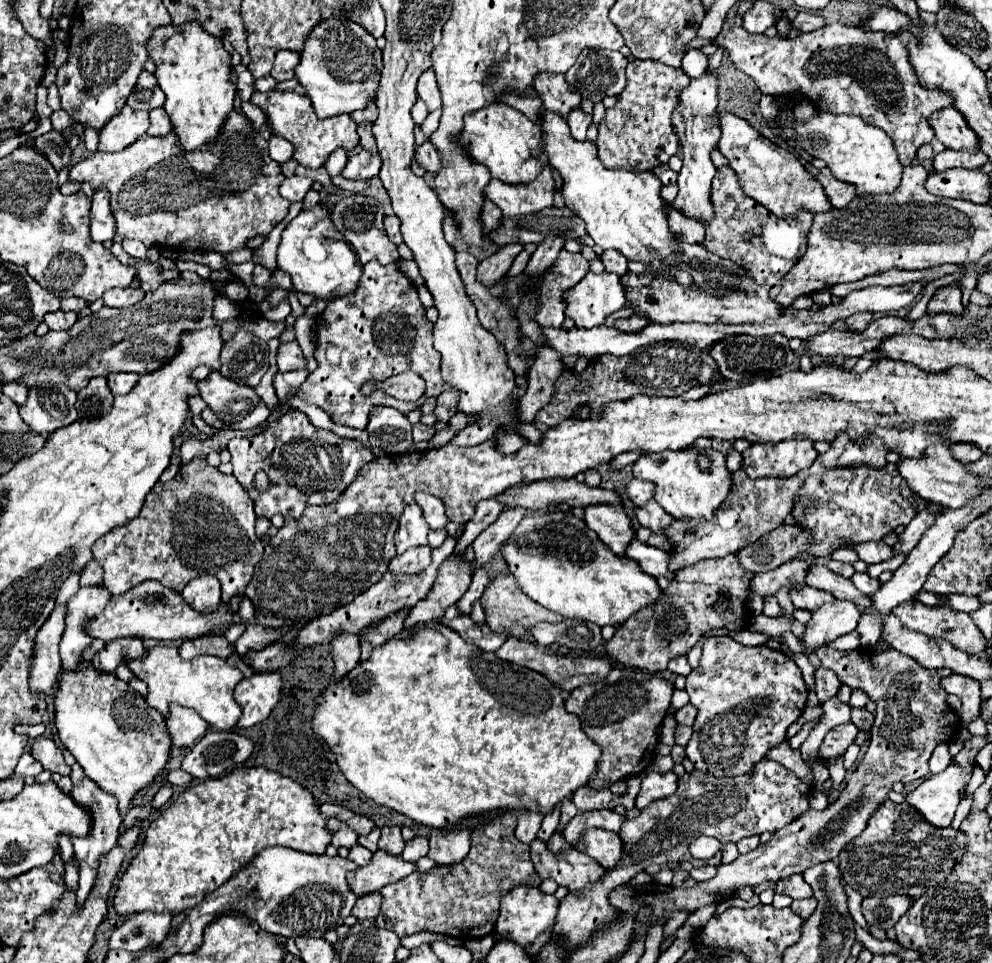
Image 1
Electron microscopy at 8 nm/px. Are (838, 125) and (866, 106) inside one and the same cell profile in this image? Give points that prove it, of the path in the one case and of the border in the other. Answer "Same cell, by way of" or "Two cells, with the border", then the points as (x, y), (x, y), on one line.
Two cells, with the border (817, 111), (829, 112), (833, 115), (857, 116), (866, 124), (882, 129), (894, 141), (894, 146), (898, 151), (898, 158), (904, 166)

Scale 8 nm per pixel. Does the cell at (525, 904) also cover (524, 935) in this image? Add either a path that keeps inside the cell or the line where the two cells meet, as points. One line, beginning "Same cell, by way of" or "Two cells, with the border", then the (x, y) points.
Same cell, by way of (521, 934)

